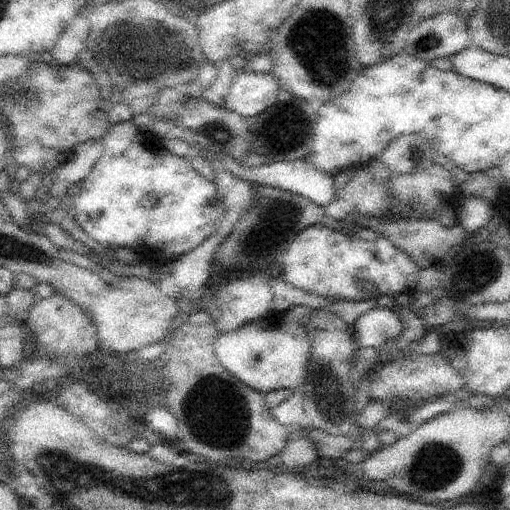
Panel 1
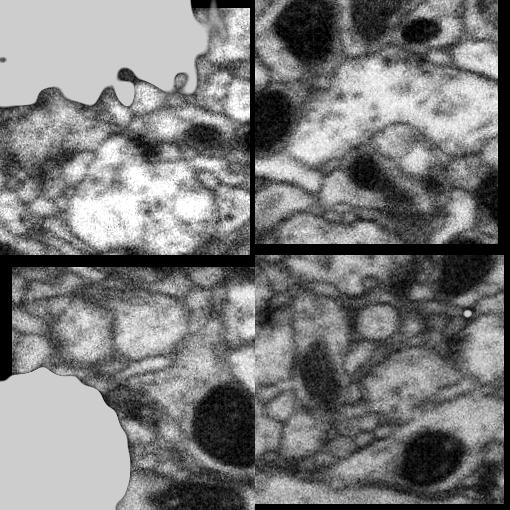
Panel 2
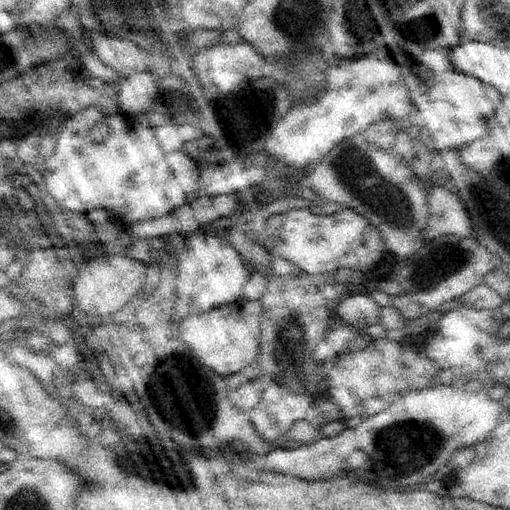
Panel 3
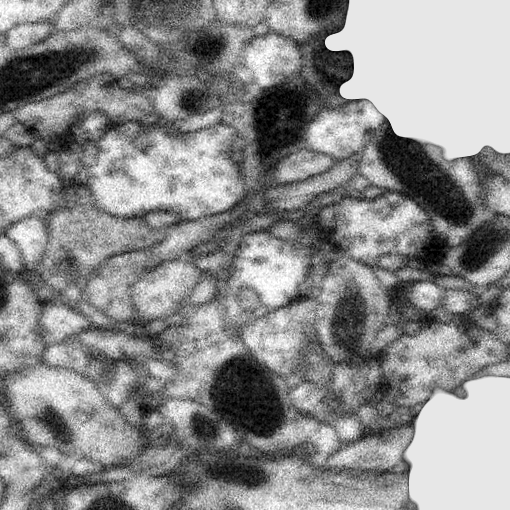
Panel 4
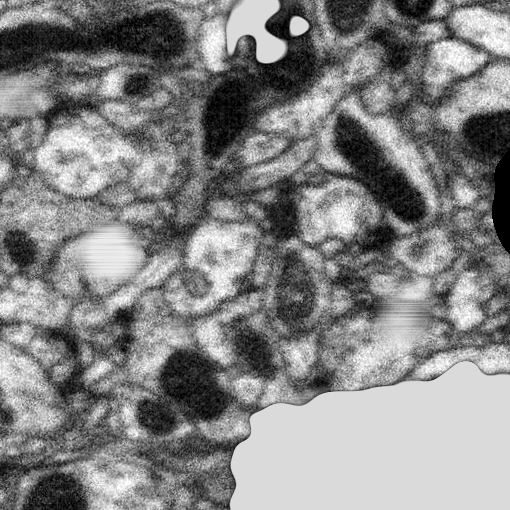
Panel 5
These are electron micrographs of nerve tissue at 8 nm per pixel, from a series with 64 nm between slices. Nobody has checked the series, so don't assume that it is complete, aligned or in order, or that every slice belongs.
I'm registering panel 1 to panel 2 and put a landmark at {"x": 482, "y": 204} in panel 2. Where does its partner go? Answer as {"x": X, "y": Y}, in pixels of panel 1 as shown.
{"x": 495, "y": 216}

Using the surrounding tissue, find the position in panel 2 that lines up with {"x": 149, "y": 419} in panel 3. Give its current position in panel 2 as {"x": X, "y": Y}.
{"x": 201, "y": 457}

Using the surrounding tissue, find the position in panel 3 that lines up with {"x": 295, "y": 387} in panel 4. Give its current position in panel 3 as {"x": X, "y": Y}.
{"x": 231, "y": 391}

